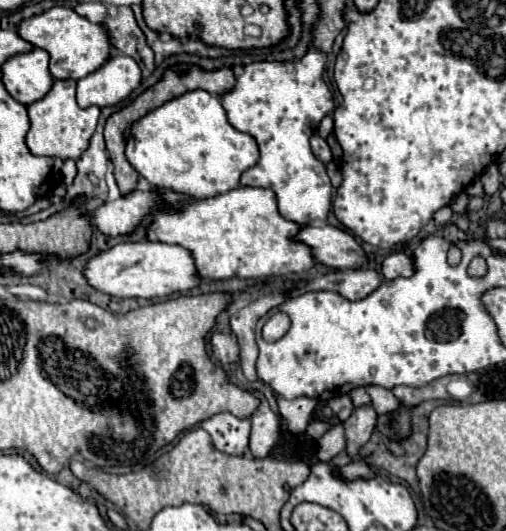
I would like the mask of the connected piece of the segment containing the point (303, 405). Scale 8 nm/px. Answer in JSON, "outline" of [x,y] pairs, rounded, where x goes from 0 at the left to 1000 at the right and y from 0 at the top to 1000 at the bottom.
{"outline":[[[547,746],[547,761],[551,761],[551,780],[571,798],[571,814],[583,817],[583,821],[603,814],[603,806],[611,798],[611,787],[615,787],[615,776],[626,765],[623,753],[603,750],[603,746],[583,750],[583,753],[563,753],[563,750]]]}

